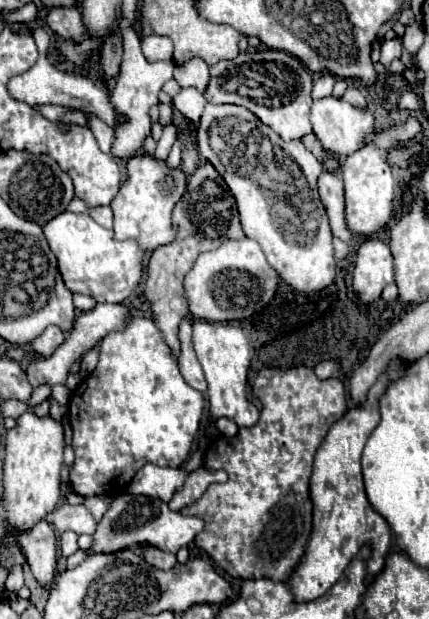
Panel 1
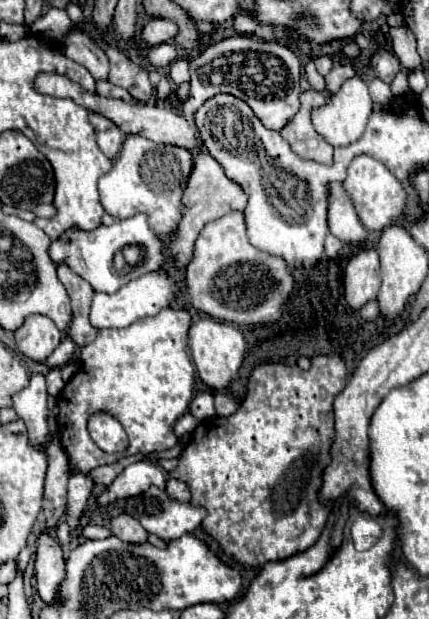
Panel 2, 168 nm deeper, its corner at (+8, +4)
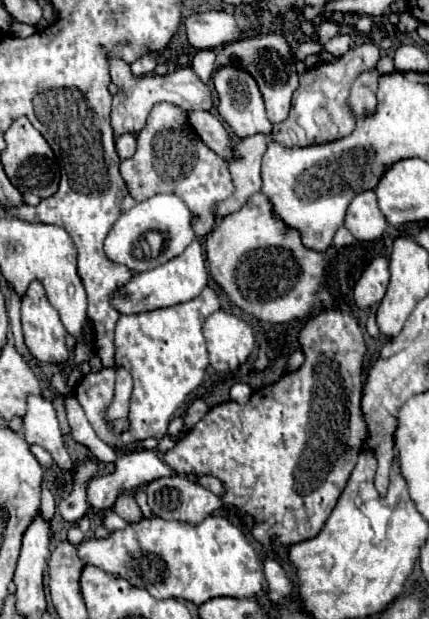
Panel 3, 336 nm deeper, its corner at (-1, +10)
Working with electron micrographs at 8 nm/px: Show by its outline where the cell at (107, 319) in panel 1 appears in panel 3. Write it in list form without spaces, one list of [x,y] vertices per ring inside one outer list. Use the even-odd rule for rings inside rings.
[[[193,240],[193,244],[189,244],[189,248],[185,248],[185,252],[181,252],[181,256],[169,260],[169,264],[157,266],[155,270],[139,272],[129,282],[119,286],[111,294],[111,306],[117,312],[129,314],[129,316],[141,314],[141,312],[153,312],[159,308],[167,308],[173,304],[193,300],[195,296],[201,294],[201,290],[207,286],[207,282],[209,282],[209,274],[205,268],[205,252],[203,252],[201,242]]]

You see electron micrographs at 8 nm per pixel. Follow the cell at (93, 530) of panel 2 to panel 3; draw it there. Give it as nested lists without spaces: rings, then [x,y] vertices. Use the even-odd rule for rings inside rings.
[[[113,510],[103,512],[101,520],[103,520],[103,526],[105,526],[109,532],[113,532],[113,530],[123,530],[123,528],[127,526],[127,524],[125,524],[125,520],[121,520]]]

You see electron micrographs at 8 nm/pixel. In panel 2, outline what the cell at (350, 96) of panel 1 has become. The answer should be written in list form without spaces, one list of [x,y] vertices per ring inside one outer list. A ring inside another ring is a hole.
[[[313,59],[308,61],[304,70],[306,78],[314,90],[324,90],[326,88],[324,77],[317,72]]]

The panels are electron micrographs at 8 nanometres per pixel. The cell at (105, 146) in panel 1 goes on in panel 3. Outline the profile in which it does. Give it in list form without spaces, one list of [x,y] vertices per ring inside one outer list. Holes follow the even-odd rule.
[[[121,134],[115,138],[115,146],[117,146],[117,154],[121,160],[131,158],[135,152],[135,136],[133,134]]]

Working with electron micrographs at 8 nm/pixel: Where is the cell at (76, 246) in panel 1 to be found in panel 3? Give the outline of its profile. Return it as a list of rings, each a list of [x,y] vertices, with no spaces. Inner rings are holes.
[[[157,194],[157,196],[153,196],[153,198],[145,200],[145,202],[135,204],[131,210],[127,210],[127,212],[123,212],[119,216],[119,220],[115,222],[115,226],[111,228],[111,232],[105,238],[105,256],[111,262],[123,264],[133,272],[145,272],[145,270],[153,270],[153,268],[173,260],[175,256],[179,256],[193,242],[193,238],[195,238],[195,234],[191,230],[191,212],[189,212],[189,208],[185,208],[185,204],[173,194]],[[149,230],[165,234],[165,246],[161,248],[159,258],[135,260],[133,248],[135,248],[137,240]]]

